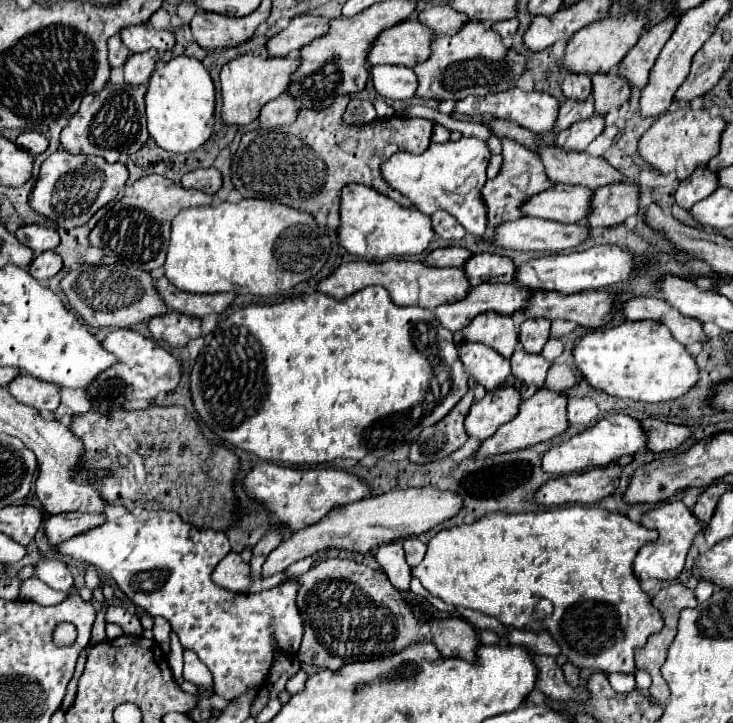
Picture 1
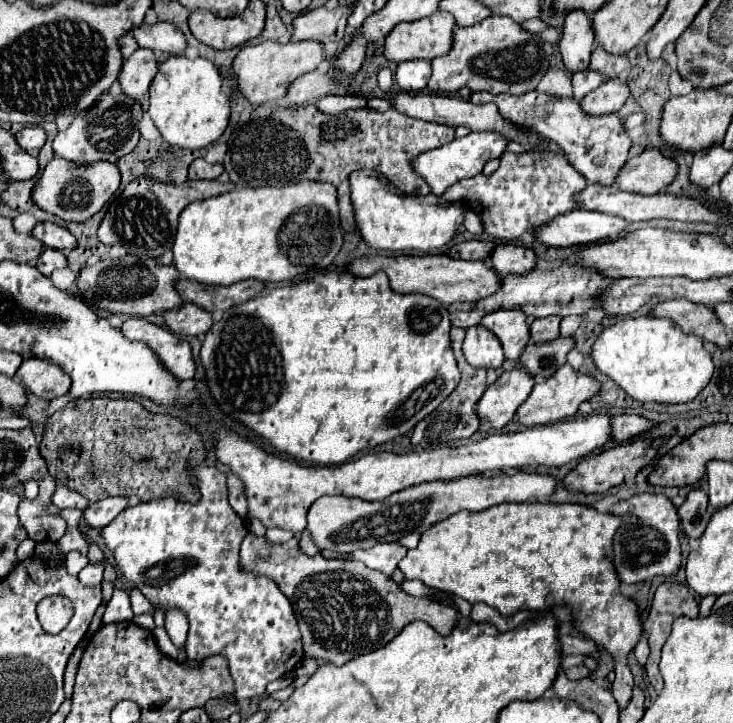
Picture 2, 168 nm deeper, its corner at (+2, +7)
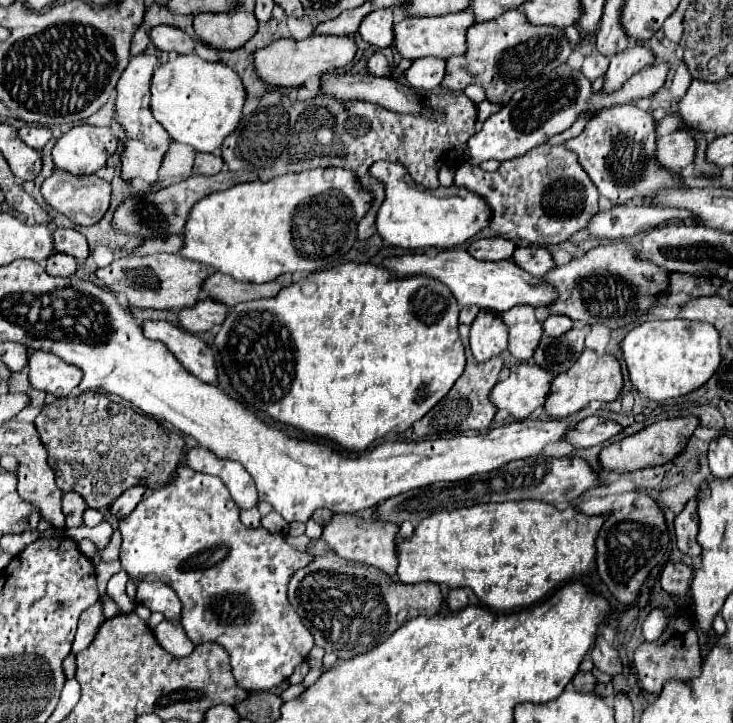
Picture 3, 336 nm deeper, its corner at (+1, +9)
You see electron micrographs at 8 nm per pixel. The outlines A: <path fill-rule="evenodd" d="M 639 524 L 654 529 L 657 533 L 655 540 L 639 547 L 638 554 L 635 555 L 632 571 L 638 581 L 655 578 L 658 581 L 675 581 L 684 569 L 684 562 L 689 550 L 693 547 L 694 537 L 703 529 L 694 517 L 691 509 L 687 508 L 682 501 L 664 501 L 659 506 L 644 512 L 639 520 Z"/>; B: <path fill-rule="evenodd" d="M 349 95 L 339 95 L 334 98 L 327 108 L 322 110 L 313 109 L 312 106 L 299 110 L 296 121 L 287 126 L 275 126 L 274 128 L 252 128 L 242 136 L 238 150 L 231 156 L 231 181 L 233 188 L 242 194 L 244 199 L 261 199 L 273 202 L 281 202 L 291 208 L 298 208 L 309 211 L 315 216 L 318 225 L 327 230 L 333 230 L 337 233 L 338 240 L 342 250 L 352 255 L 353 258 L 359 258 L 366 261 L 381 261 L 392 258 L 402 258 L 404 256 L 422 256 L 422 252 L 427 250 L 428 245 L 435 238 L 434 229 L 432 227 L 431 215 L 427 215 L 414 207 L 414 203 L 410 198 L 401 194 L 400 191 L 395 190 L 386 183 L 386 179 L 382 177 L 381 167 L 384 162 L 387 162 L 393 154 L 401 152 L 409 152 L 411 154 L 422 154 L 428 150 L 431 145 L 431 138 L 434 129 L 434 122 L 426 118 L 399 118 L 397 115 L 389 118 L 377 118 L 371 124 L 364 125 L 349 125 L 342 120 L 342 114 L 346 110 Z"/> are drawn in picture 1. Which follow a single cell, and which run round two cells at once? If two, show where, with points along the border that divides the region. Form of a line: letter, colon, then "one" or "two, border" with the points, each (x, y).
A: one
B: two, border (413, 207), (405, 207), (364, 183), (350, 182), (340, 191), (339, 225), (336, 231)

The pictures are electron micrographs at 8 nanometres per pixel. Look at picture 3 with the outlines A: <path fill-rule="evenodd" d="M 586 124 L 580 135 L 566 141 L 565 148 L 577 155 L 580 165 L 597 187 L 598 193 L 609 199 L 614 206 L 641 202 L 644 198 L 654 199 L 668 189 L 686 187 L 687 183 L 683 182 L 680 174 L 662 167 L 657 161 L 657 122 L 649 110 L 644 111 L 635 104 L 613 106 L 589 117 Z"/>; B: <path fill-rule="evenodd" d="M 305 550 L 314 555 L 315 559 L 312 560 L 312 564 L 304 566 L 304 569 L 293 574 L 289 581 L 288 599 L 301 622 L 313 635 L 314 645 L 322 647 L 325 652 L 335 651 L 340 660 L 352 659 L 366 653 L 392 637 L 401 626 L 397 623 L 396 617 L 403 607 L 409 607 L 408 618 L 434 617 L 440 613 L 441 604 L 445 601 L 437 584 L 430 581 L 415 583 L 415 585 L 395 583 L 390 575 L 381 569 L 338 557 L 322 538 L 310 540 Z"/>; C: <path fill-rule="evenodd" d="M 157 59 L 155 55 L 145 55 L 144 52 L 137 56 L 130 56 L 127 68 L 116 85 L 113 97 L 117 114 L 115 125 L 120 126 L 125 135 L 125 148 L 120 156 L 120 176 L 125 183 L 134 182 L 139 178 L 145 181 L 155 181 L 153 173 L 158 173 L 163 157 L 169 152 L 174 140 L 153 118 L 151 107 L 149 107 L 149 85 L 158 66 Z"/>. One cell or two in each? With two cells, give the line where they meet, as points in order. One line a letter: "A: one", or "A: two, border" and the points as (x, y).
A: one
B: one
C: one

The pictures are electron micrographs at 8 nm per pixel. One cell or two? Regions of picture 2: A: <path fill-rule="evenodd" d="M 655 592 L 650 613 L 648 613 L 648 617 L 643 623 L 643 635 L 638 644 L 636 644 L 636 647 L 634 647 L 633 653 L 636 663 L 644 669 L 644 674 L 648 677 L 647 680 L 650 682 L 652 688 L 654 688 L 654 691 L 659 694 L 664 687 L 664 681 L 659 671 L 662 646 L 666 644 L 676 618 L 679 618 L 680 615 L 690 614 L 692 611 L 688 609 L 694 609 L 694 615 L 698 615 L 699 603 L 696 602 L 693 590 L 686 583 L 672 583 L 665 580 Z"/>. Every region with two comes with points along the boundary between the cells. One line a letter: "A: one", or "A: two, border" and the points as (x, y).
A: two, border (644, 633), (648, 646), (648, 656), (644, 663), (644, 668)

